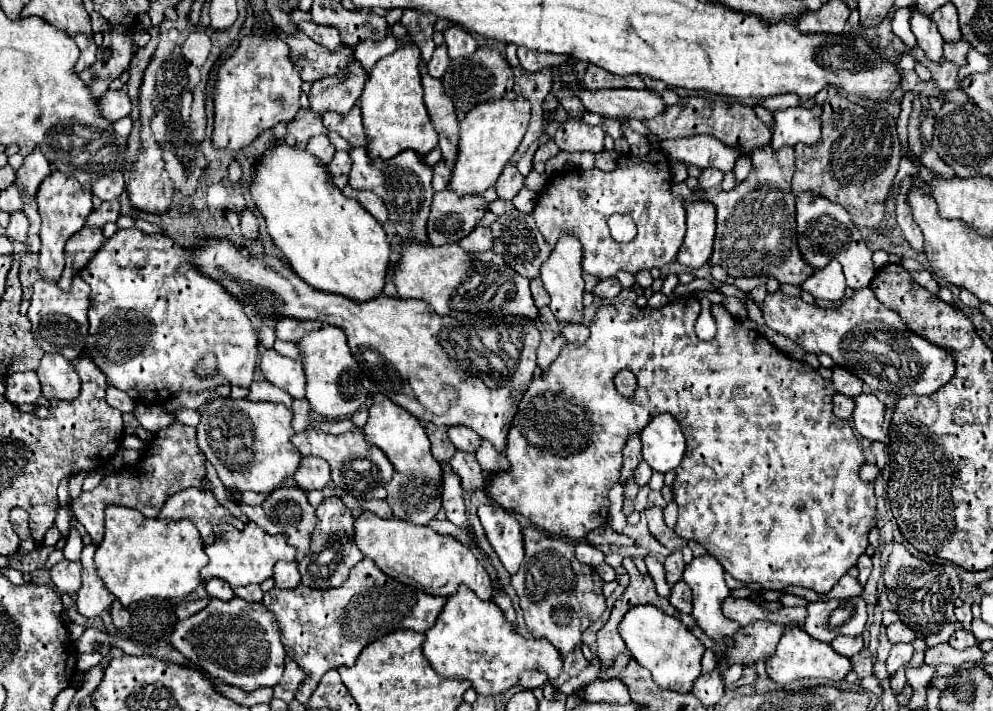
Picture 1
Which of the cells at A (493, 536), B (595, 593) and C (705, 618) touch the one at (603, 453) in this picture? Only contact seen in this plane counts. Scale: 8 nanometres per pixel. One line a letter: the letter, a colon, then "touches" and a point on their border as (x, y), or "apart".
A: touches (500, 506)
B: touches (552, 534)
C: touches (717, 560)

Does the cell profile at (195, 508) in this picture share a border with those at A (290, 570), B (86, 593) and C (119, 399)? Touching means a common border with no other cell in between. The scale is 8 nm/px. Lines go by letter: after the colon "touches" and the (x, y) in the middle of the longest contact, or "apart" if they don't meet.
A: apart
B: apart
C: apart

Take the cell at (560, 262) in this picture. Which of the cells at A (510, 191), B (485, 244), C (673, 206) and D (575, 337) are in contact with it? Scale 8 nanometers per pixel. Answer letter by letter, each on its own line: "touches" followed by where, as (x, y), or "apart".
A: apart
B: apart
C: touches (578, 239)
D: touches (573, 323)

